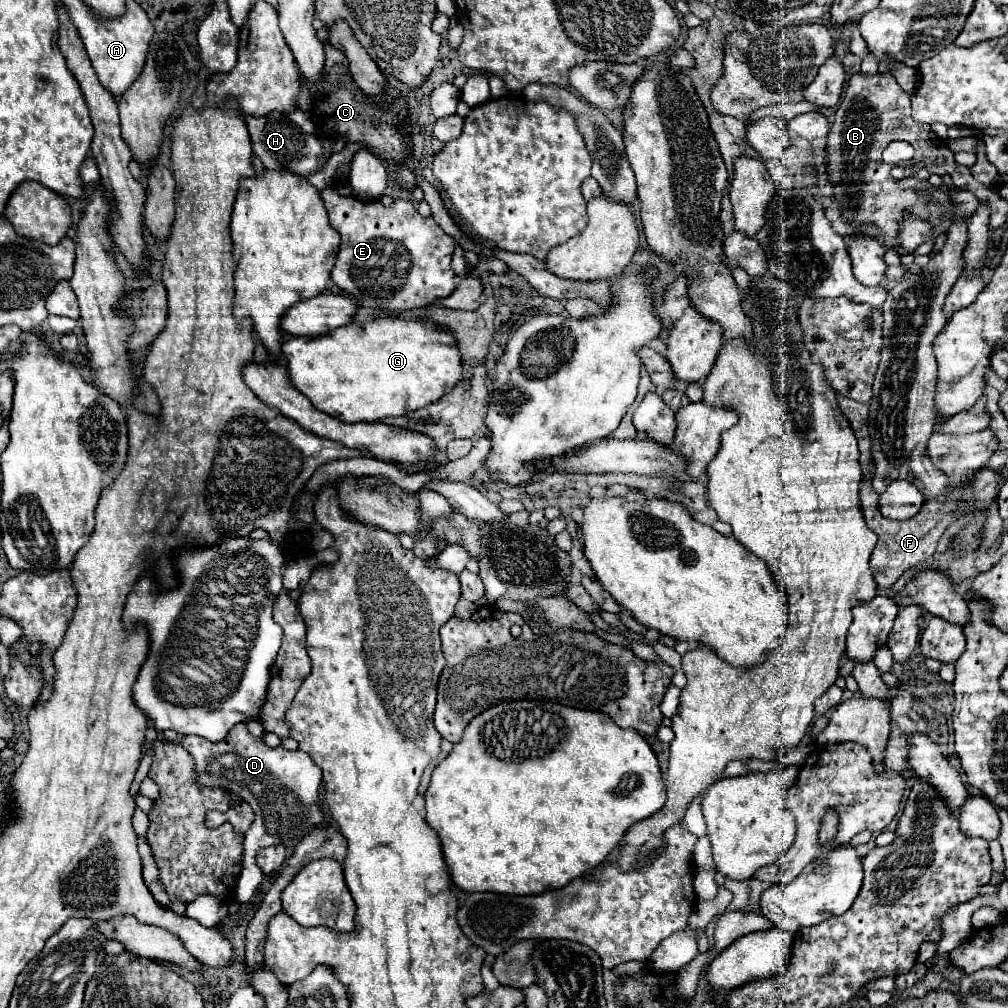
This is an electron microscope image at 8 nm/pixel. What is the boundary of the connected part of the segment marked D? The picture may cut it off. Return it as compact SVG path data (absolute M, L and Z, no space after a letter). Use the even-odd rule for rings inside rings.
M237 724L225 742L209 742L197 736L185 736L183 748L195 760L195 780L201 786L223 788L231 794L241 796L253 810L257 810L255 826L251 826L245 834L245 856L243 870L239 876L239 884L235 888L235 900L245 904L251 900L259 882L263 880L263 872L255 862L259 850L287 842L305 832L305 828L317 826L323 822L323 812L319 808L319 782L321 770L313 764L313 760L301 752L289 752L285 748L269 748L261 738L255 738L247 724Z

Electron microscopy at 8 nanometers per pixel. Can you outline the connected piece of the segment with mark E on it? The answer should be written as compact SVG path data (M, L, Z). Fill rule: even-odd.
M327 186L321 192L321 198L329 212L329 224L341 234L341 248L331 278L341 290L359 298L361 306L391 312L409 310L425 306L437 298L447 298L455 290L457 280L451 270L455 240L437 226L433 216L421 216L417 208L405 200L393 200L391 206L381 206L379 202L361 202L353 196L341 196L333 186Z

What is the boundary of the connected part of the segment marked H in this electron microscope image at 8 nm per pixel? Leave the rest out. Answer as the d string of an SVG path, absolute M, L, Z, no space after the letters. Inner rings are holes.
M271 112L267 116L245 116L245 124L247 124L249 134L251 134L253 152L265 164L267 170L309 176L309 174L319 172L323 162L329 158L329 154L323 154L321 140L313 134L301 132L301 128L297 124L293 124L285 114ZM273 116L279 116L279 120L273 120Z

